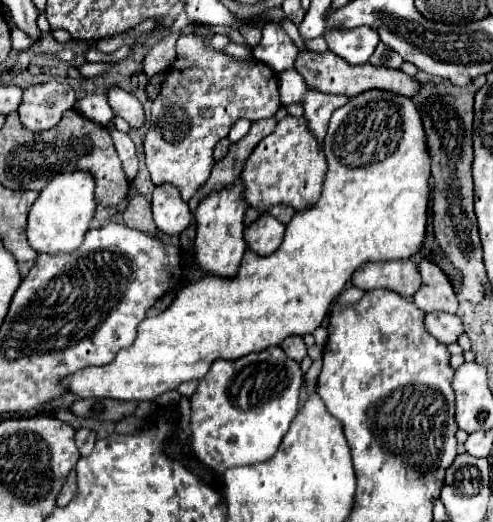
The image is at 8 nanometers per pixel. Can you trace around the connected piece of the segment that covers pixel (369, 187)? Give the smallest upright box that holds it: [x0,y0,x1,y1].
[64,92,430,402]

